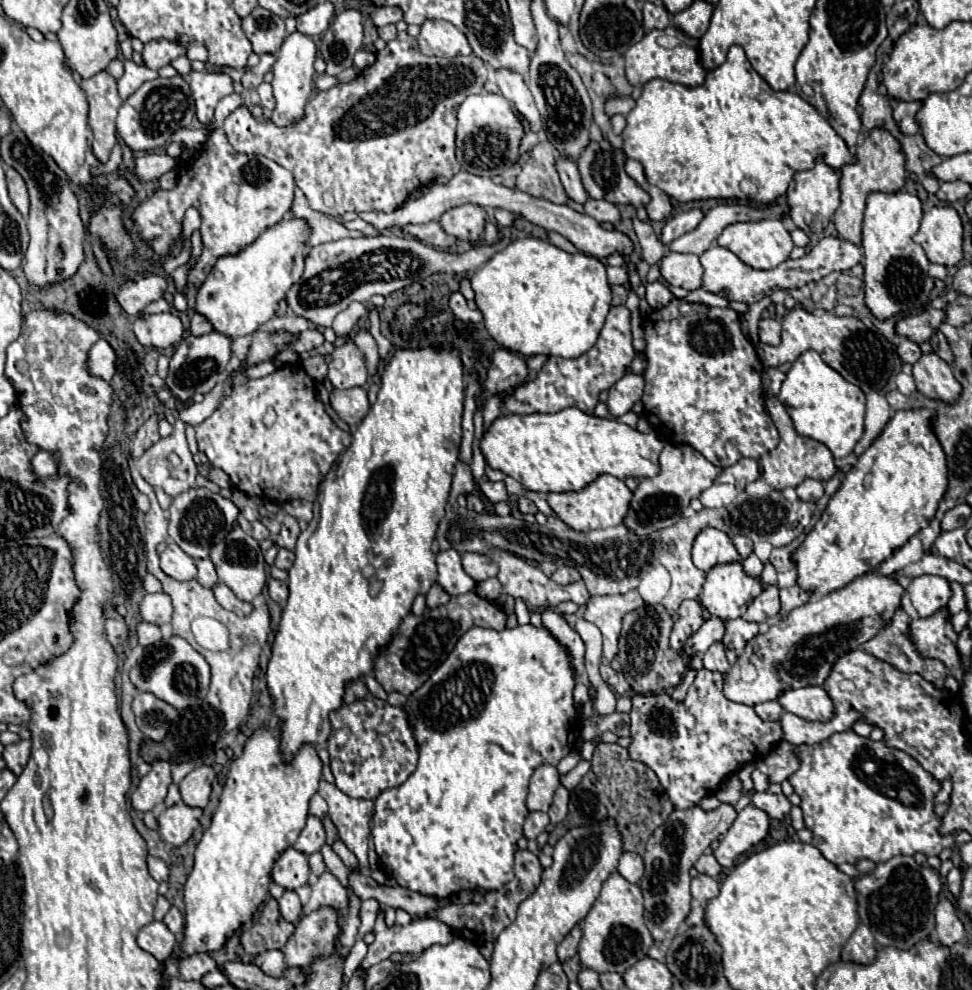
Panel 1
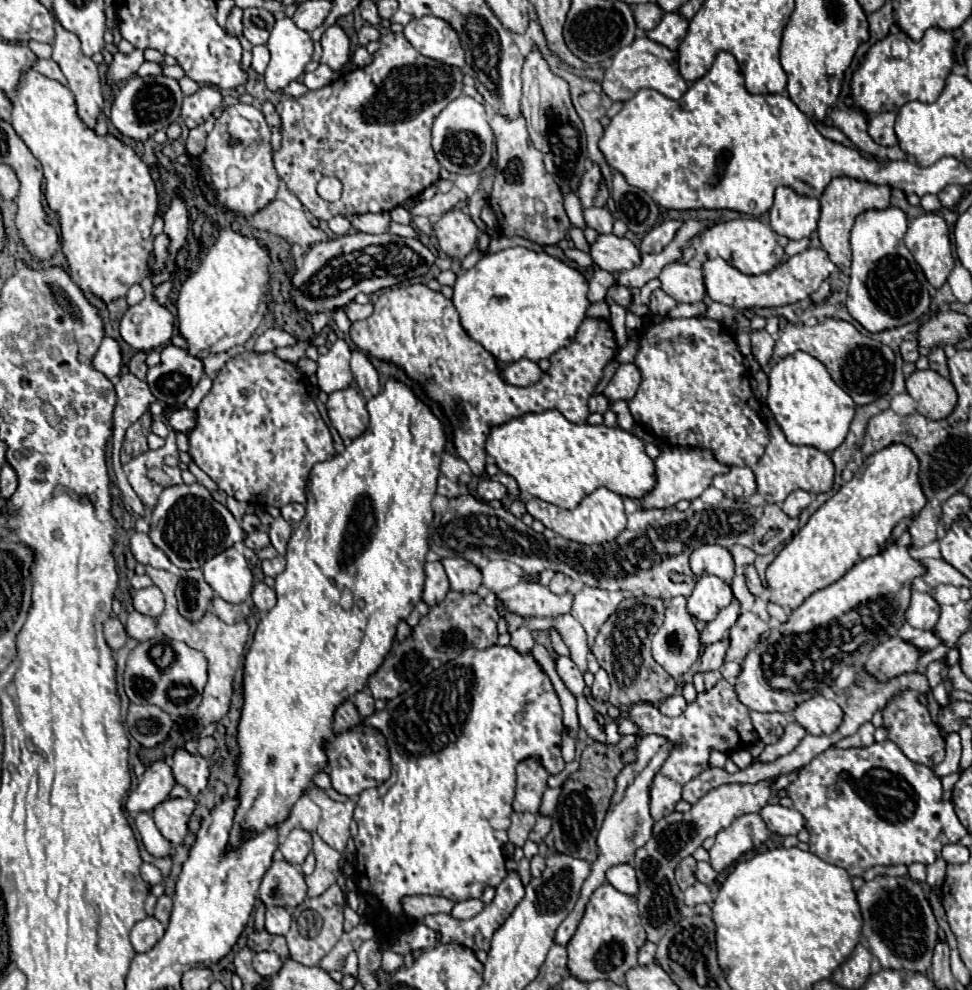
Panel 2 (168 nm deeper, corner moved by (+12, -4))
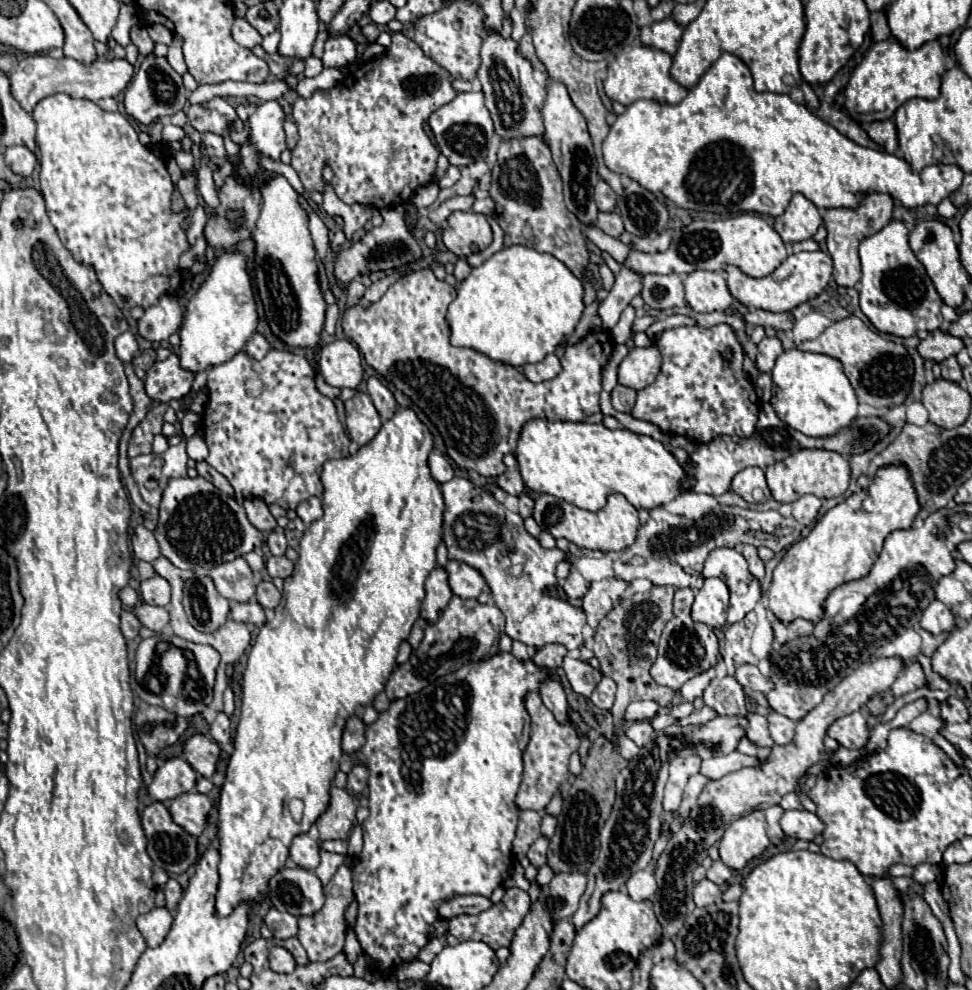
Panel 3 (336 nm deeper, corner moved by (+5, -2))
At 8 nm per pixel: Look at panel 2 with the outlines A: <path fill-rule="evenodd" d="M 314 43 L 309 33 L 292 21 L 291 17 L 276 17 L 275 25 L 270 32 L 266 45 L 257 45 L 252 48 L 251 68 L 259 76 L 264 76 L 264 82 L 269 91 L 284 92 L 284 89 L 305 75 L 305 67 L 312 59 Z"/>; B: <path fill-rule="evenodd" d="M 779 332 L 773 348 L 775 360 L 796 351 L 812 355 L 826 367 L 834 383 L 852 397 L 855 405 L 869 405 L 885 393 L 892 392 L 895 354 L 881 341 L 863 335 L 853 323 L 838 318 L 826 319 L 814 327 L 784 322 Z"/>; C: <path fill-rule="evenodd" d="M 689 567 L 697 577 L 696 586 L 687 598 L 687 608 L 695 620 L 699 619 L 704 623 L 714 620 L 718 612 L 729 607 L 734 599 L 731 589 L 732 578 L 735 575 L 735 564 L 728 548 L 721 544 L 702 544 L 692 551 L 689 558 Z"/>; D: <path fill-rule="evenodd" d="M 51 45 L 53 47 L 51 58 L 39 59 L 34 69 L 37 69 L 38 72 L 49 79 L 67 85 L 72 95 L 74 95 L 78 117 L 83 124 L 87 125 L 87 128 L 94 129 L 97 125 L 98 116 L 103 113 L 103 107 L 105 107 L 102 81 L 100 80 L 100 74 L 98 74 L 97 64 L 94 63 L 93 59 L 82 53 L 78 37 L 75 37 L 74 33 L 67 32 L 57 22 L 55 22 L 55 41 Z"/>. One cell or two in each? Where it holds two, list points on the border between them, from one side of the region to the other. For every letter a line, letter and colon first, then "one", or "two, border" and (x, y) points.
A: two, border (266, 44), (269, 60), (263, 75)
B: one
C: two, border (697, 578), (704, 574), (715, 574), (730, 584)
D: two, border (51, 57), (65, 76), (67, 84)

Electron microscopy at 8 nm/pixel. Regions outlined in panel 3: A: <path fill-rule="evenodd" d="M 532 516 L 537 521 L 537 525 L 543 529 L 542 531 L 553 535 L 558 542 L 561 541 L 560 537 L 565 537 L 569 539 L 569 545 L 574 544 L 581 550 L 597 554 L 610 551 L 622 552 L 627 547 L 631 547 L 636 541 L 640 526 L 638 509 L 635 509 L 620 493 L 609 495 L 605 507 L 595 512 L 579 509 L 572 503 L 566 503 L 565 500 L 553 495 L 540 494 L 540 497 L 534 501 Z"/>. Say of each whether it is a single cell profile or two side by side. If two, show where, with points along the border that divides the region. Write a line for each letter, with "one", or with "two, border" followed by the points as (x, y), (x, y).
A: one

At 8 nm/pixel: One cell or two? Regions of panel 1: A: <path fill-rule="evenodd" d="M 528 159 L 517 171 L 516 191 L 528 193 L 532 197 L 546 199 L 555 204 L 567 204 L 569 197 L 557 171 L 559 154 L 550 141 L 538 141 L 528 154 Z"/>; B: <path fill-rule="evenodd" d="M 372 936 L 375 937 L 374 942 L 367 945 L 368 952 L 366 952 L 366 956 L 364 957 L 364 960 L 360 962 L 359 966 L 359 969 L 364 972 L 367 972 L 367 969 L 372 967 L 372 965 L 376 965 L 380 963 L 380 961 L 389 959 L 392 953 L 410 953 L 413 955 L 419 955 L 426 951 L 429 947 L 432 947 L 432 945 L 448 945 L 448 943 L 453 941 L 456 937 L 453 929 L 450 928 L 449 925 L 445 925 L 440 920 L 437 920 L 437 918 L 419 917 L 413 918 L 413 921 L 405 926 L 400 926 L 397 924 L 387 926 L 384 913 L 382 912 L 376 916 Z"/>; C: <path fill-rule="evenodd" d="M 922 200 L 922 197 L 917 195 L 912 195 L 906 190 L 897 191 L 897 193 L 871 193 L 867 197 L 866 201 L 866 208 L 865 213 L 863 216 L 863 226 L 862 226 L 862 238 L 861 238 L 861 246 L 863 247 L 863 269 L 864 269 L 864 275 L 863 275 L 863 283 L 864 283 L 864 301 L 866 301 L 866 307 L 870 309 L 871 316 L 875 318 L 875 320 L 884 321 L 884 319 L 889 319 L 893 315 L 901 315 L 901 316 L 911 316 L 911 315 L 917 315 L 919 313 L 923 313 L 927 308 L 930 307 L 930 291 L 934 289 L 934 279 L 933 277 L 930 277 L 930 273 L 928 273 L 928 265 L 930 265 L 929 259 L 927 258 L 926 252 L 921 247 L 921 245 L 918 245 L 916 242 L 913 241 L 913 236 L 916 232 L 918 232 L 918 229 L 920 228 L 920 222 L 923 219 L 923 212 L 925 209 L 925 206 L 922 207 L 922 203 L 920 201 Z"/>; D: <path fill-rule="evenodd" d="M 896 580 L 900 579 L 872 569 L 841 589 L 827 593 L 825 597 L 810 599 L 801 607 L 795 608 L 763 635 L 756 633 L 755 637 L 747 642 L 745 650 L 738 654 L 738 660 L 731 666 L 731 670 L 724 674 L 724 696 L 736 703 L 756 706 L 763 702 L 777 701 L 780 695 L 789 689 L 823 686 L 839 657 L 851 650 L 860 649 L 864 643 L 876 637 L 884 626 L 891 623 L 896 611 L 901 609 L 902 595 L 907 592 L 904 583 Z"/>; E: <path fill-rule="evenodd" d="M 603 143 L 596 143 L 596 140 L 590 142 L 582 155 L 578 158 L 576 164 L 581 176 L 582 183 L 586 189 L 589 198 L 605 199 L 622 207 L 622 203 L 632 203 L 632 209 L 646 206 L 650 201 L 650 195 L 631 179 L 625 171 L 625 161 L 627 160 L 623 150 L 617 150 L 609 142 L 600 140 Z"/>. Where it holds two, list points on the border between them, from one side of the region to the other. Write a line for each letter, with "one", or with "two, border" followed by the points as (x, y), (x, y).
A: one
B: one
C: one
D: one
E: one

